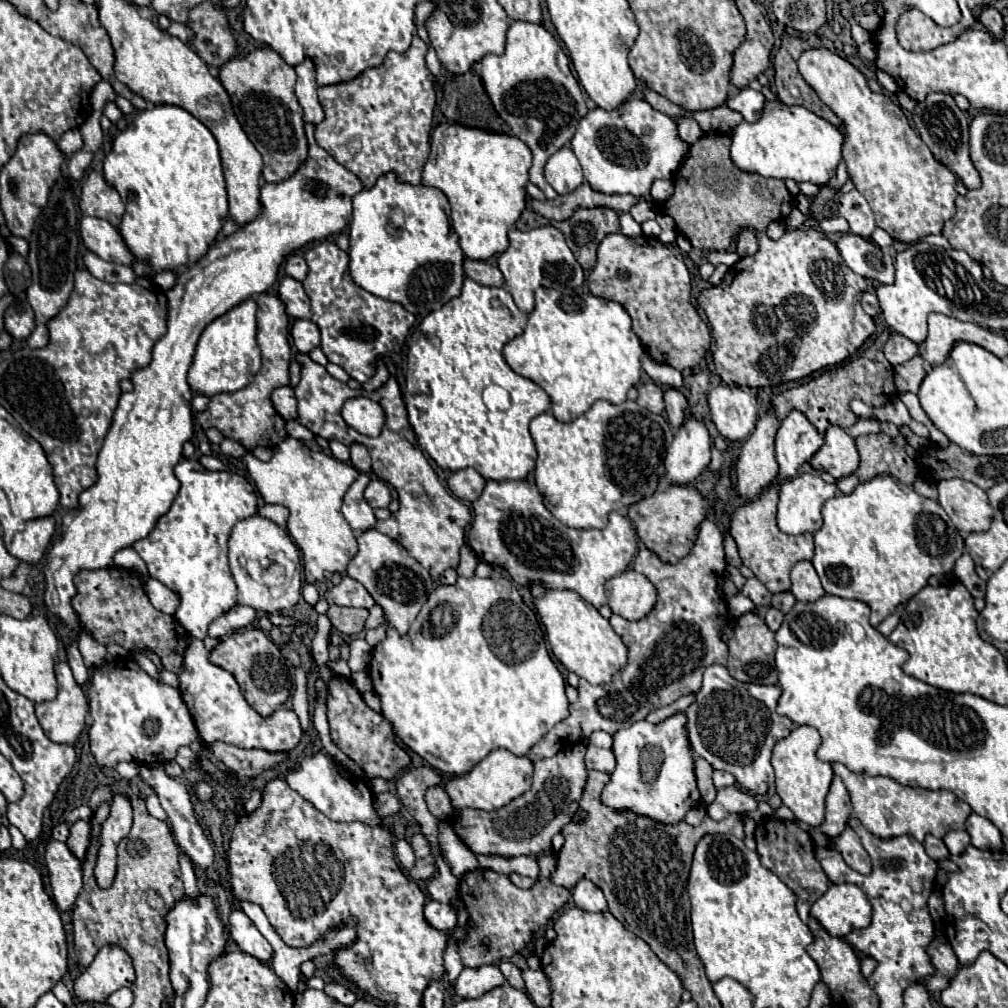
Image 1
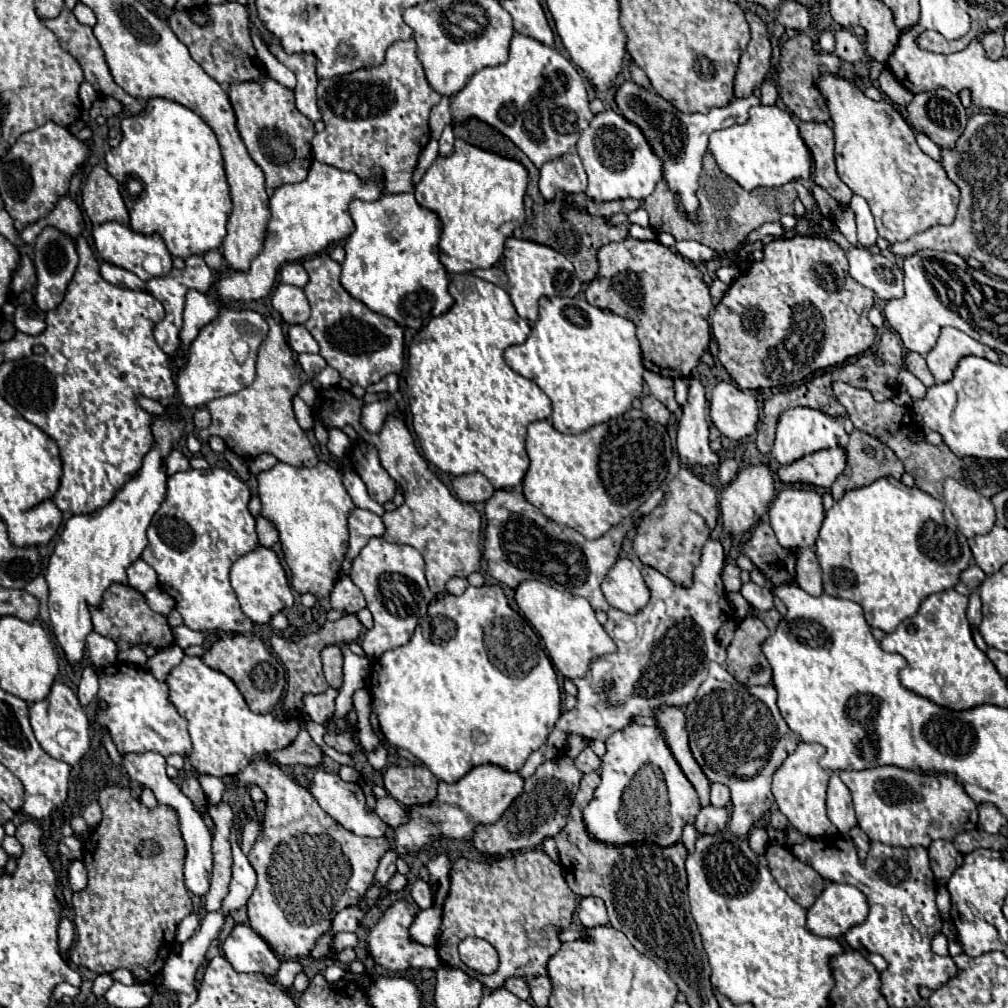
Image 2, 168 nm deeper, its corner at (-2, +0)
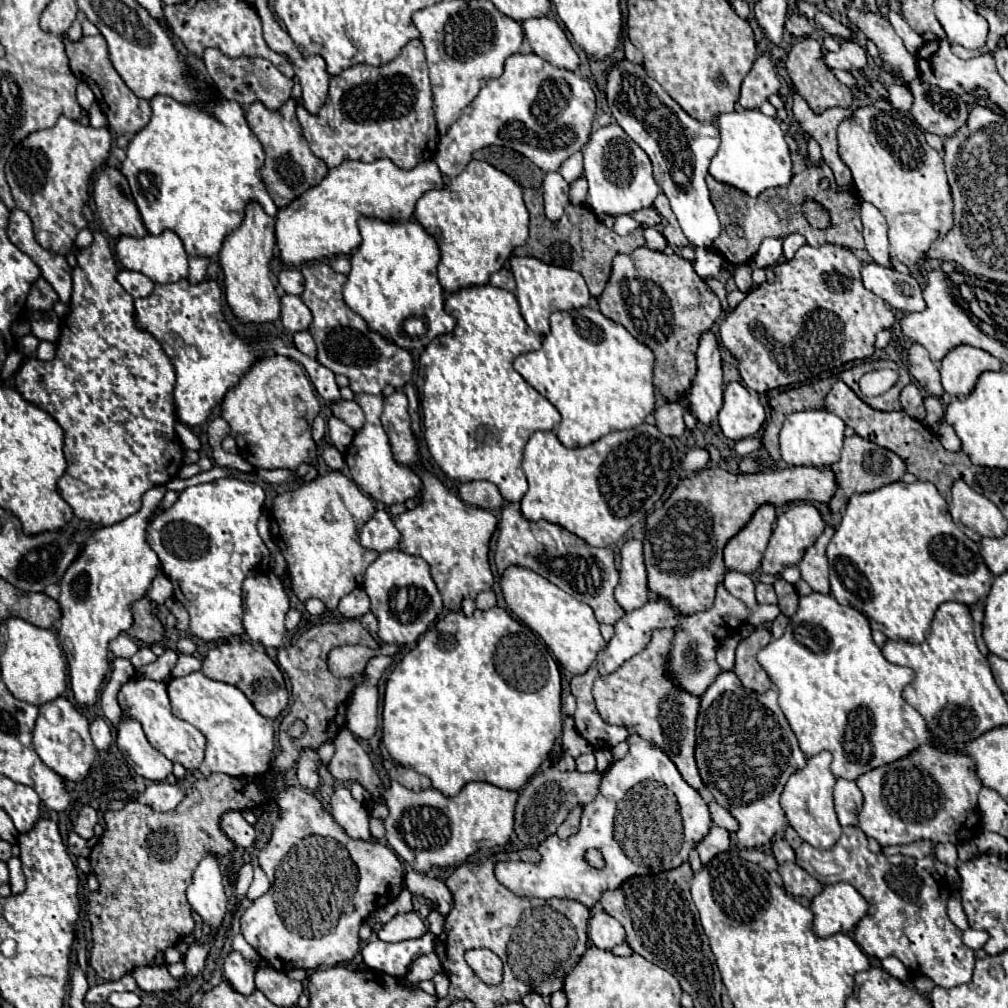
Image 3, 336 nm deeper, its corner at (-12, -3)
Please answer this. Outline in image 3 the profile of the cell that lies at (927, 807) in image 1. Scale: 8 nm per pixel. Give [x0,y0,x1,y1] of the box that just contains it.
[856,745,982,845]

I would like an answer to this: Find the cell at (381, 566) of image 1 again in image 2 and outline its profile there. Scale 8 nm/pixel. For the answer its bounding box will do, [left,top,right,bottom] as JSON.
[350,538,434,664]

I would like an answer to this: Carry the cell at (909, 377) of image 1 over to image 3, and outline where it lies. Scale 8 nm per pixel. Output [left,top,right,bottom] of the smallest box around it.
[908,345,944,397]

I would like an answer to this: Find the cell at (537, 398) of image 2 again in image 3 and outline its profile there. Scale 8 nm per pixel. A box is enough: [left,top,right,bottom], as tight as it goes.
[416,285,560,501]

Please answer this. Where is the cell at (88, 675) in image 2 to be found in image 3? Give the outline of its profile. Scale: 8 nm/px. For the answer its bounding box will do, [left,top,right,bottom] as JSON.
[90,717,112,749]

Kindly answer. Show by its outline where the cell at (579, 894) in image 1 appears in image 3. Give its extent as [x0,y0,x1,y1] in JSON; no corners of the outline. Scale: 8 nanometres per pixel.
[588,911,626,951]

